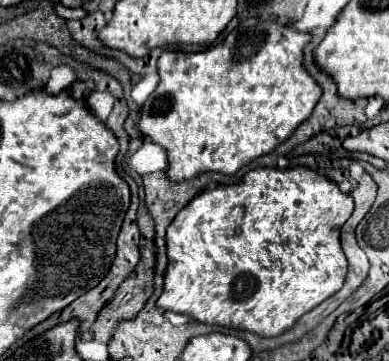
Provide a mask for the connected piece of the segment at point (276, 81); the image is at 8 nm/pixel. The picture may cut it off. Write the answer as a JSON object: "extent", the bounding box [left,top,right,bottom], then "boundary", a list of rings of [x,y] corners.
{"extent":[138,18,322,182],"boundary":[[[248,18],[228,34],[220,44],[202,52],[162,52],[158,58],[160,82],[148,100],[140,106],[138,130],[168,154],[166,178],[170,182],[184,182],[196,178],[200,172],[236,174],[254,158],[270,154],[278,144],[302,124],[322,96],[322,88],[302,66],[302,50],[310,34],[292,30],[288,22],[270,22]]]}

